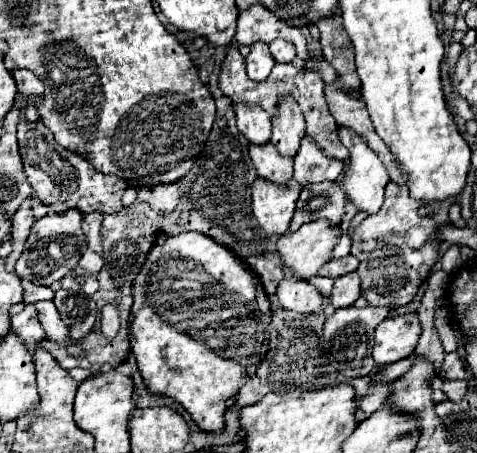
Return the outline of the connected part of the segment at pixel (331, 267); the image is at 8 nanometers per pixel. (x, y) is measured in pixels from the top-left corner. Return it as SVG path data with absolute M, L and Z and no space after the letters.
M352 254L338 258L338 260L330 260L328 264L324 264L324 268L320 268L320 276L330 276L330 278L338 278L344 274L350 274L358 268L358 258L354 258Z

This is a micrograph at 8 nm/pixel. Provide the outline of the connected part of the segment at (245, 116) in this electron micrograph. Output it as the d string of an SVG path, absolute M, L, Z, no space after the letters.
M234 102L234 112L238 120L238 130L252 144L266 144L270 140L270 116L262 106Z

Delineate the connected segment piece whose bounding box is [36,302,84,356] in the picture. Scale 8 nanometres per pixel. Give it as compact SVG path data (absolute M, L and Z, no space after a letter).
M36 302L36 310L40 316L42 328L46 332L46 340L50 340L58 346L64 346L68 350L68 354L72 354L72 356L84 356L84 350L78 346L78 342L74 342L70 338L68 326L62 322L54 302Z

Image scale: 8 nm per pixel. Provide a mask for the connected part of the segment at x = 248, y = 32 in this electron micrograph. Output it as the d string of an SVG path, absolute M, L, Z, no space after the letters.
M256 4L238 16L238 28L234 38L238 44L244 44L244 46L252 46L256 42L270 44L276 38L282 38L292 42L298 48L300 58L306 60L310 56L302 32L296 26L290 26L288 22L274 16L262 4Z

